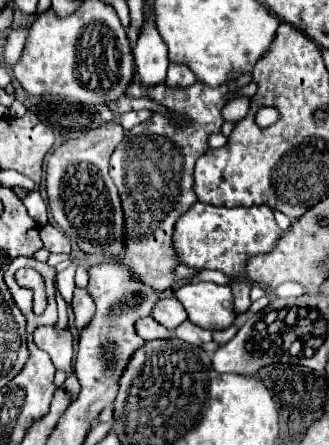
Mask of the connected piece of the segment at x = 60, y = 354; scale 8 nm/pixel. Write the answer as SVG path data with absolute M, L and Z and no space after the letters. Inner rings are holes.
M40 327L34 333L34 343L50 355L56 369L62 369L66 373L64 387L70 393L74 393L74 397L76 397L80 391L80 385L72 371L72 335L70 335L70 331L64 331L62 335L58 335L54 331L54 327Z

